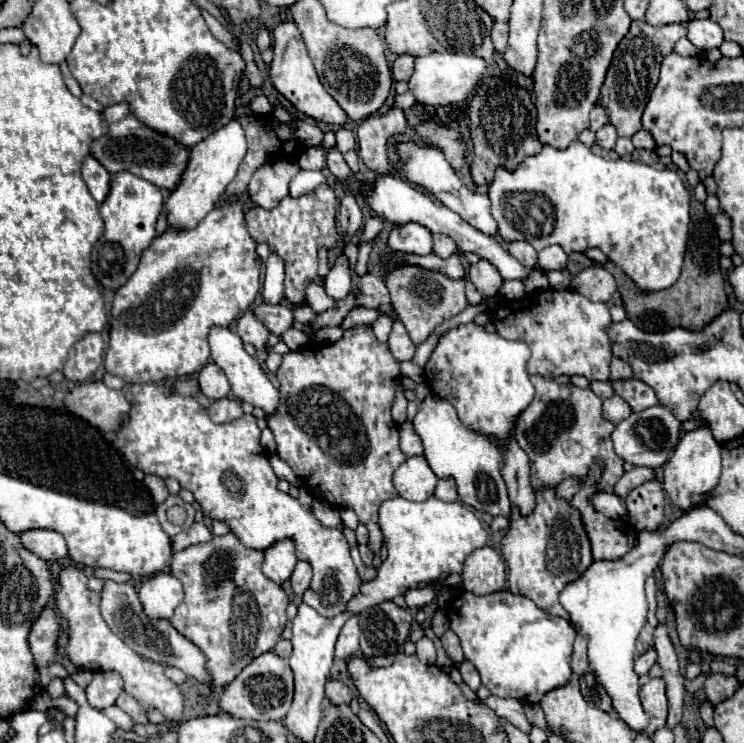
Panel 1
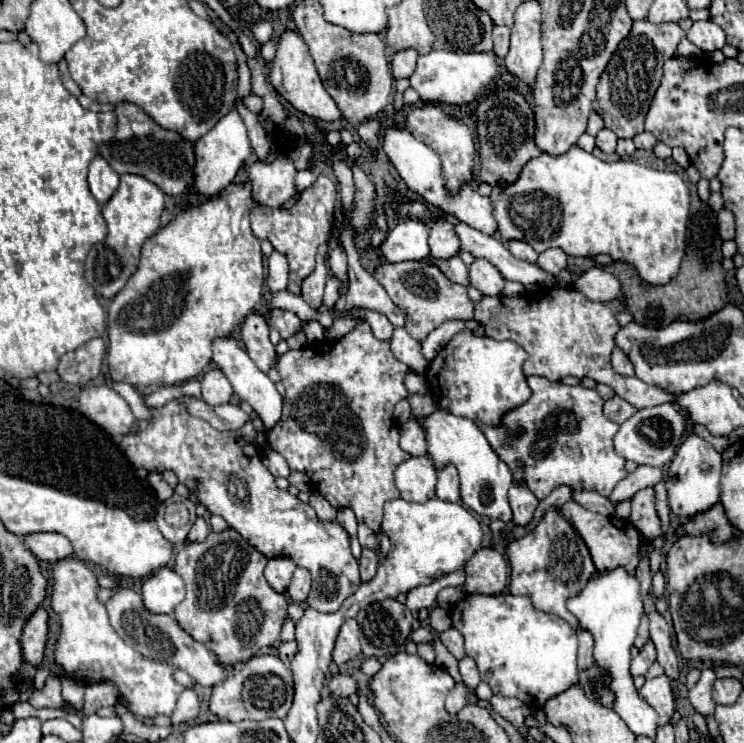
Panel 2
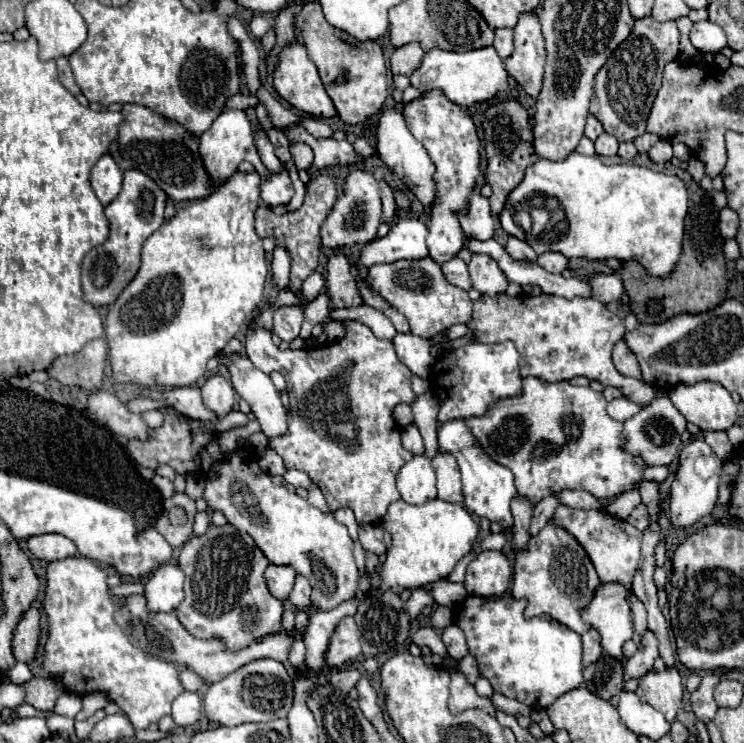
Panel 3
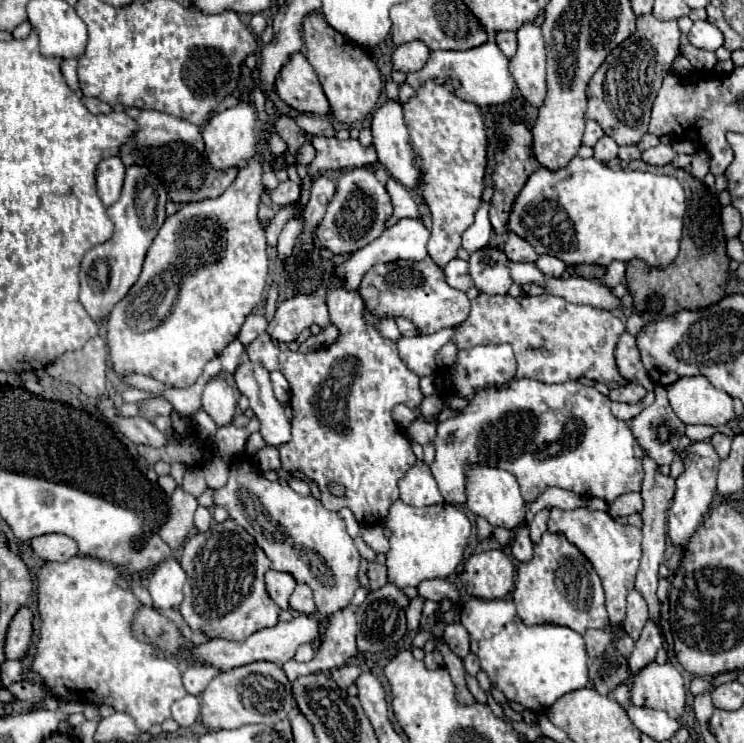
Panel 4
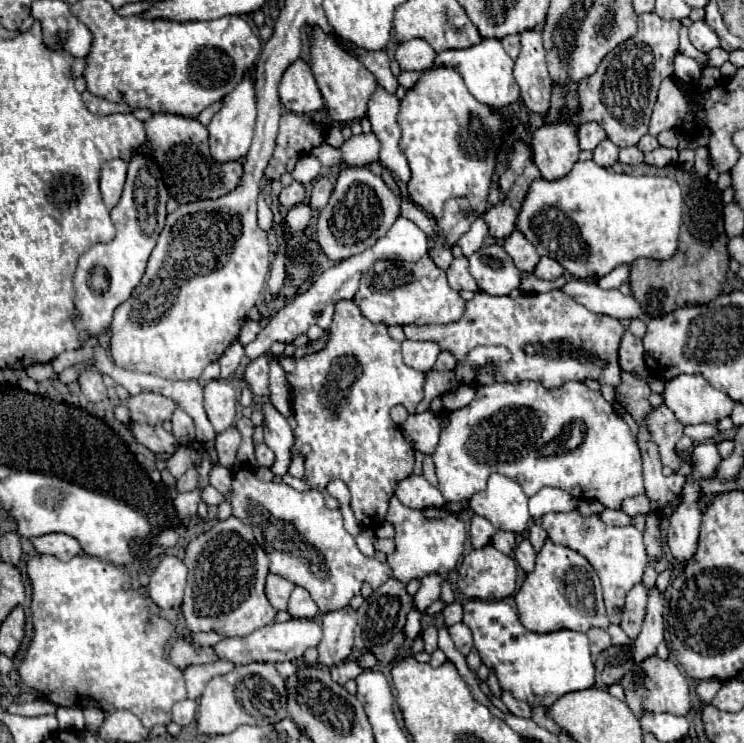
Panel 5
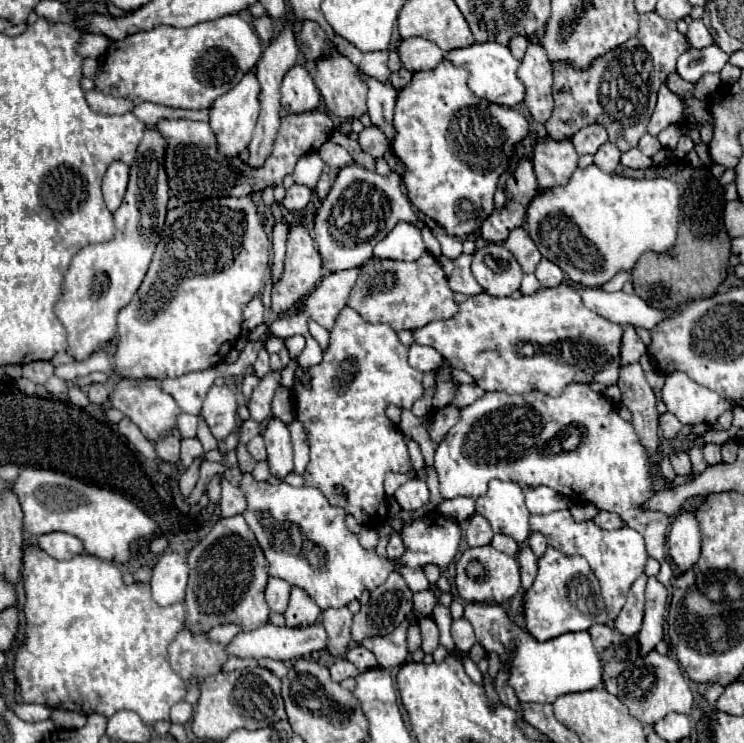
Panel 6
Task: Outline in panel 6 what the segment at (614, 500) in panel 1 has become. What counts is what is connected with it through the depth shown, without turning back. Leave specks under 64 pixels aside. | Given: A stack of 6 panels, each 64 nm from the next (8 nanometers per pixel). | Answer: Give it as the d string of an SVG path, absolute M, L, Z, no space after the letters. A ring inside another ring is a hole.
M526 486L524 490L524 498L526 498L526 506L532 514L548 514L560 508L568 508L568 500L564 496L560 496L558 492L554 492L548 486Z

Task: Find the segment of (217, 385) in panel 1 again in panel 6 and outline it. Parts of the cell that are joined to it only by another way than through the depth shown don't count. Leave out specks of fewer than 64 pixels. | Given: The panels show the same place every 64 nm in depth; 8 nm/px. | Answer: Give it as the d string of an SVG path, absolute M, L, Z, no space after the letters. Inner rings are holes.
M214 384L210 388L202 406L202 418L216 438L222 440L222 436L234 432L236 406L236 394L228 386Z

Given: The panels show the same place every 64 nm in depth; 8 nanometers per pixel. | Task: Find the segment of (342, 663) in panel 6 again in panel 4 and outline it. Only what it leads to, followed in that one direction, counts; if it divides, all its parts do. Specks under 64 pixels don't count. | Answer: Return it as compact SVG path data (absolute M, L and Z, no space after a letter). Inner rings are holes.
M342 666L342 668L334 668L332 670L332 680L340 686L346 688L350 684L354 684L354 680L360 676L360 668L358 666Z

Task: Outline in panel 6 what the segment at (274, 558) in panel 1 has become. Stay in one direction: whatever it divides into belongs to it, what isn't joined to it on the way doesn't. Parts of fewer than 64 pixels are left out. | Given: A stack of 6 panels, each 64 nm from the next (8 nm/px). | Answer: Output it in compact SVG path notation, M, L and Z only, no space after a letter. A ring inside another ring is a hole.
M270 578L266 586L266 602L272 612L284 612L288 606L288 596L290 596L290 584L278 578Z

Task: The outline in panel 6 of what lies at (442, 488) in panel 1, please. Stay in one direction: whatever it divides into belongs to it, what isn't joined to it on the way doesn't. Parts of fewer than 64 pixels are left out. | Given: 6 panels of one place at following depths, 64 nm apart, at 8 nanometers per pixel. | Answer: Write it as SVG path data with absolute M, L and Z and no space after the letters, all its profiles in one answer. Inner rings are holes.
M568 384L562 396L548 396L544 392L532 390L526 394L508 394L508 392L486 392L480 400L460 410L460 422L452 426L448 436L440 442L434 454L434 468L440 480L440 494L446 500L458 496L480 498L488 490L488 482L492 478L500 478L502 464L502 480L536 486L548 486L556 492L562 492L570 502L592 504L598 510L606 510L618 514L624 520L626 528L634 528L642 534L646 542L648 556L658 562L664 560L664 544L668 534L668 516L662 512L654 512L644 508L644 504L654 496L654 486L650 478L652 470L652 454L640 444L640 438L632 426L632 422L624 420L612 406L608 398L594 392L588 384Z

